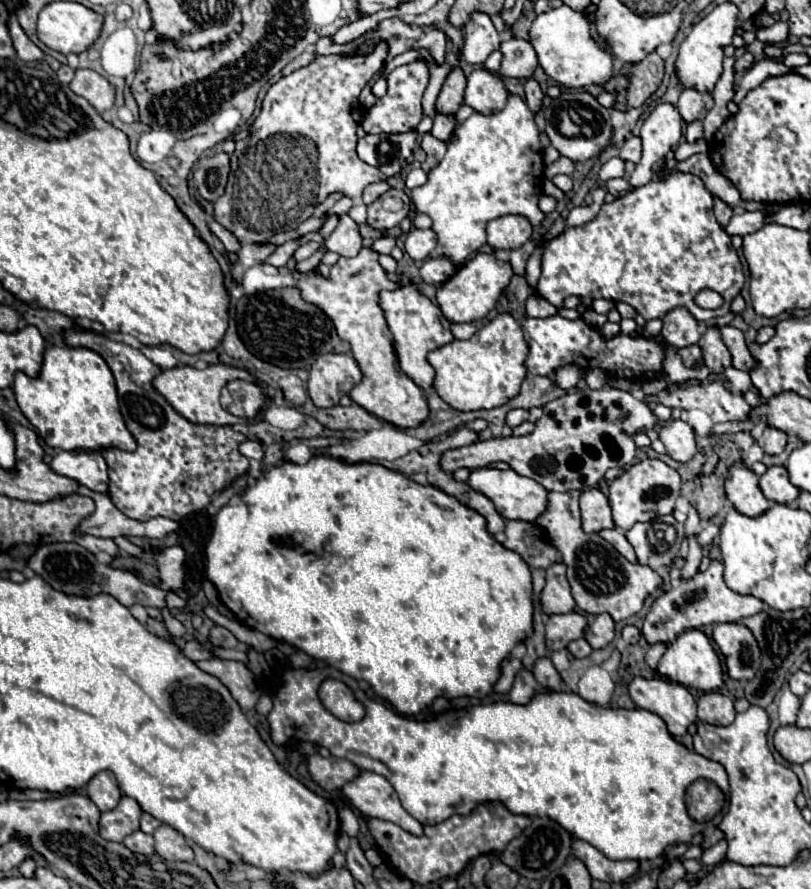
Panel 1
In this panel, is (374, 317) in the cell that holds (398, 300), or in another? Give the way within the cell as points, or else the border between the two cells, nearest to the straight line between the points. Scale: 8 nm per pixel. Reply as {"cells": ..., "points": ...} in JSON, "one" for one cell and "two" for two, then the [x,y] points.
{"cells":"two","points":[[400,286],[394,291],[384,290],[380,292],[379,303],[384,311],[388,328],[392,333],[399,367],[417,385]]}

